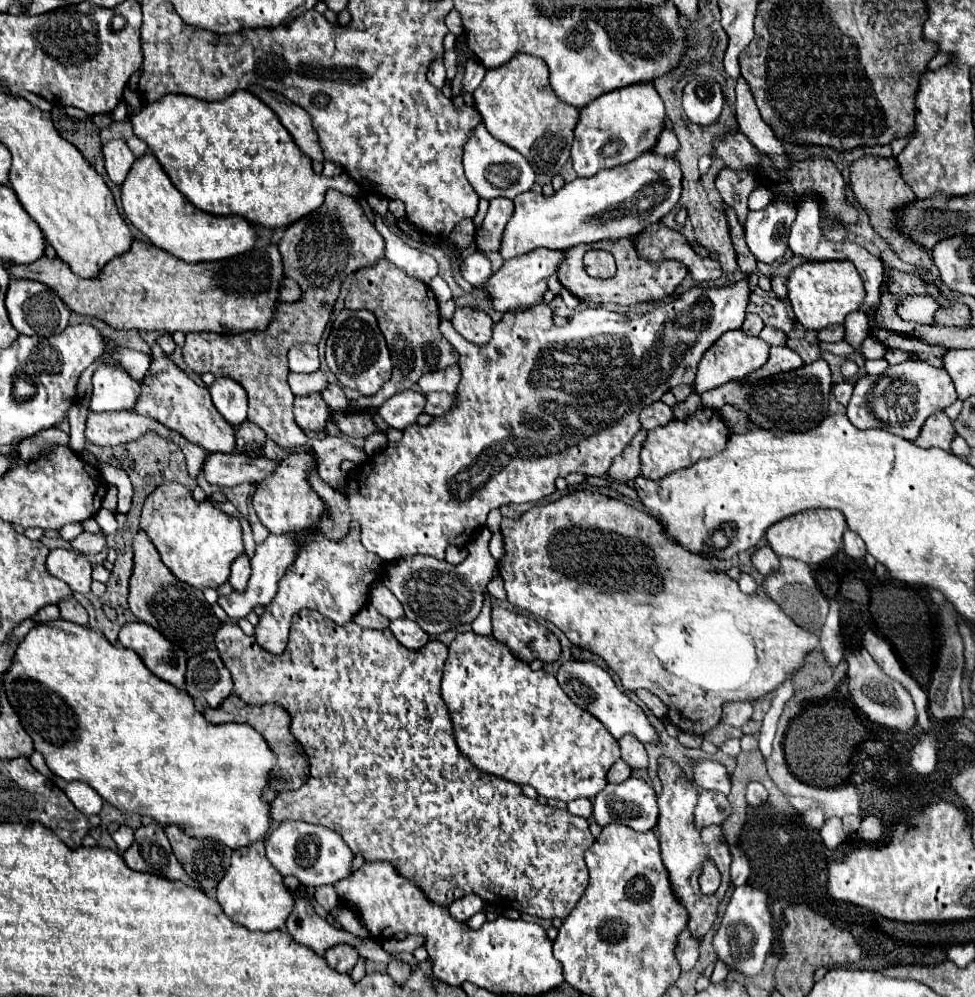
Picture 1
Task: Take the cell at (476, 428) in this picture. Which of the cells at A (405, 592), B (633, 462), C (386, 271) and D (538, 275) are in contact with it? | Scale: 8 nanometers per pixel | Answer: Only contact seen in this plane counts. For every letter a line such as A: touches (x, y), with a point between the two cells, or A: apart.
A: touches (415, 555)
B: touches (622, 450)
C: touches (449, 342)
D: touches (532, 306)

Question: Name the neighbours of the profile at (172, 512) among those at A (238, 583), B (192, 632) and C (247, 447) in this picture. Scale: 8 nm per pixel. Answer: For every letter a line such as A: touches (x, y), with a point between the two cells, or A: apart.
A: touches (231, 565)
B: touches (165, 564)
C: apart

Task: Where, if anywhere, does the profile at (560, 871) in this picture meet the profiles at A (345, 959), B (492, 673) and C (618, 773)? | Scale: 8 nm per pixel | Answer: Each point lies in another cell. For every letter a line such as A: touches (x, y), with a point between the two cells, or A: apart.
A: apart
B: touches (453, 735)
C: apart

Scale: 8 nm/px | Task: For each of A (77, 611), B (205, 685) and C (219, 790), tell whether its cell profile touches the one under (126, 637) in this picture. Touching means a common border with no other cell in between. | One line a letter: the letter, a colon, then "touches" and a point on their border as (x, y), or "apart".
A: apart
B: touches (185, 671)
C: touches (148, 668)

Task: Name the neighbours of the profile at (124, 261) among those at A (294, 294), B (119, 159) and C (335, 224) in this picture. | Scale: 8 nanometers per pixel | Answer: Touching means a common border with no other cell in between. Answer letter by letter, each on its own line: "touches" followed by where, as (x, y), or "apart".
A: touches (279, 289)
B: apart
C: touches (231, 333)

